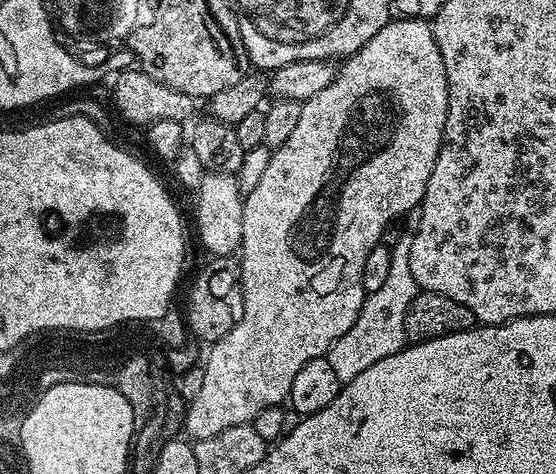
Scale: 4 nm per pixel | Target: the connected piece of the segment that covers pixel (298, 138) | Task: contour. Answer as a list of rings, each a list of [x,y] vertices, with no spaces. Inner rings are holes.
[[[400,17],[390,19],[370,43],[366,43],[356,53],[343,58],[342,64],[337,68],[336,78],[330,87],[318,91],[314,99],[303,102],[302,115],[298,119],[294,132],[286,143],[272,149],[272,158],[266,166],[262,179],[244,197],[244,210],[242,211],[242,243],[238,250],[240,263],[240,278],[242,279],[242,319],[222,339],[211,342],[212,349],[202,361],[204,374],[202,375],[202,388],[198,395],[187,402],[187,413],[183,428],[189,438],[201,441],[210,439],[210,435],[218,435],[218,431],[226,431],[226,427],[238,427],[252,423],[260,411],[275,405],[283,406],[288,400],[290,387],[294,387],[294,378],[310,359],[325,356],[328,349],[350,327],[354,327],[354,319],[358,319],[358,311],[362,311],[365,299],[362,271],[366,263],[366,255],[374,251],[374,247],[384,240],[384,229],[393,224],[403,213],[408,213],[419,206],[424,198],[426,183],[430,183],[430,171],[434,171],[434,163],[438,159],[440,144],[444,138],[444,128],[448,118],[448,84],[446,83],[446,67],[442,63],[442,55],[438,51],[438,43],[434,43],[434,31],[427,20],[418,17]]]

